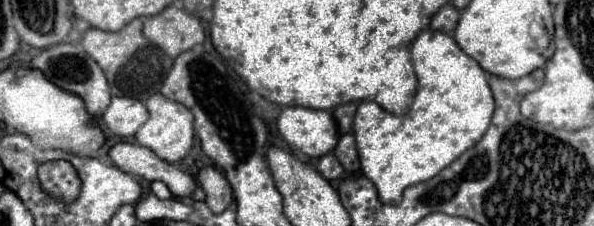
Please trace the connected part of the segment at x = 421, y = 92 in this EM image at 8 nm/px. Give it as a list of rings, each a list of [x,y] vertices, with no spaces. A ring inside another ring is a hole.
[[[426,29],[416,37],[410,53],[418,77],[418,93],[412,109],[404,115],[392,115],[374,101],[362,101],[354,117],[354,135],[356,135],[356,147],[358,147],[362,171],[376,185],[380,201],[392,205],[400,203],[402,191],[406,187],[432,179],[454,159],[458,159],[468,147],[478,143],[484,131],[488,129],[488,123],[494,113],[494,97],[486,81],[486,73],[470,55],[466,55],[458,47],[458,43],[450,35],[442,31]]]

